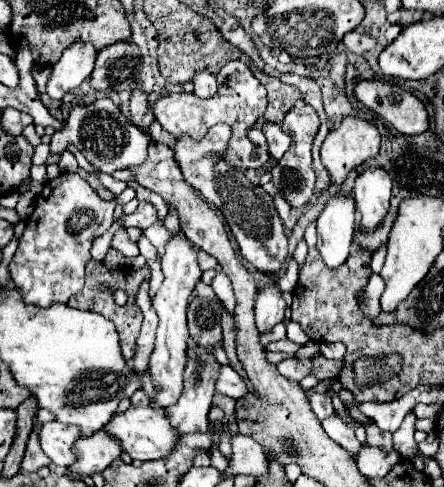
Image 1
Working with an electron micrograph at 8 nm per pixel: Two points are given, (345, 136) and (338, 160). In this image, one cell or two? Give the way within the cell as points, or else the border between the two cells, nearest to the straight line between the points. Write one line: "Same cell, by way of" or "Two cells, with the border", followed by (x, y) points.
Same cell, by way of (338, 148)

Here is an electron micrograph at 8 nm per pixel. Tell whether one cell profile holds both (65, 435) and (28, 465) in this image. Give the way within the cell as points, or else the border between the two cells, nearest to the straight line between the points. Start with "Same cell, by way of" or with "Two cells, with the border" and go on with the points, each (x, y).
Two cells, with the border (41, 424), (41, 428), (37, 429), (40, 446), (42, 447), (44, 454), (46, 454), (46, 456), (50, 458), (51, 462)

